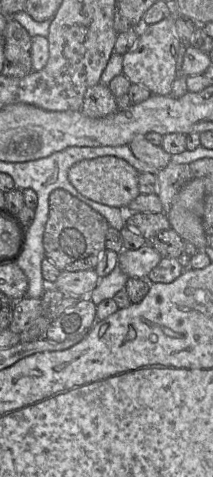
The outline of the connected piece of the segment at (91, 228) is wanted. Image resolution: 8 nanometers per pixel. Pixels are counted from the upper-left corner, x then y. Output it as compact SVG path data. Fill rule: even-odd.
M55 189L49 196L49 216L45 225L43 247L48 258L61 272L92 270L107 250L105 241L110 225L89 205L64 189Z

